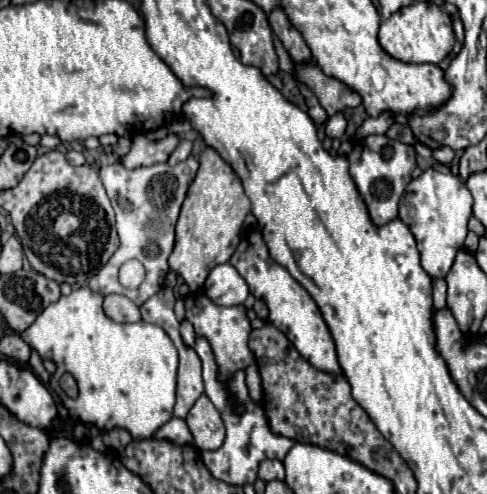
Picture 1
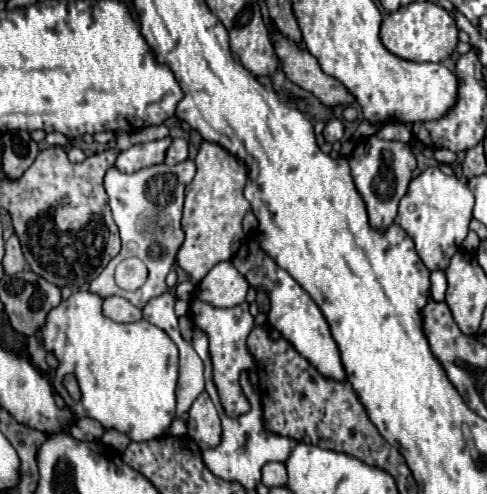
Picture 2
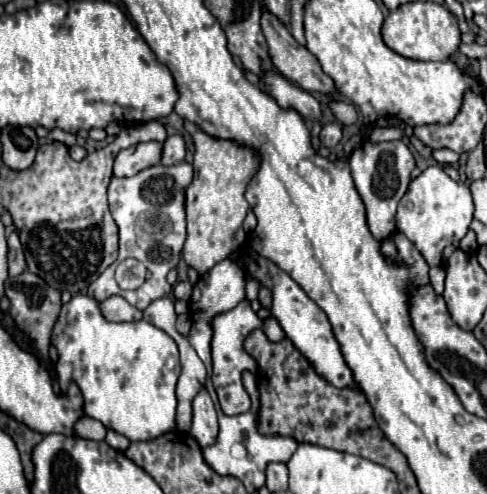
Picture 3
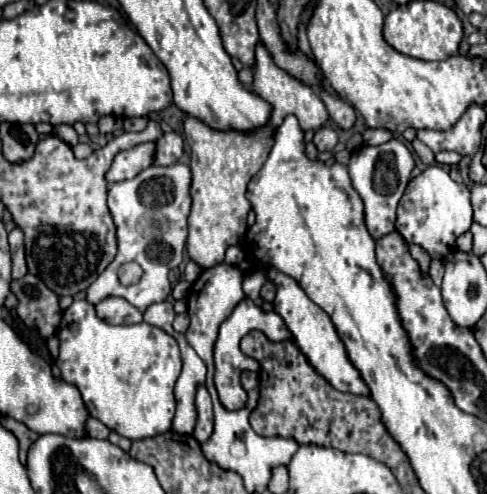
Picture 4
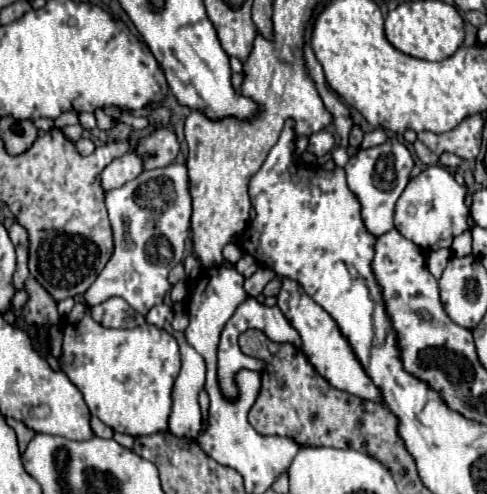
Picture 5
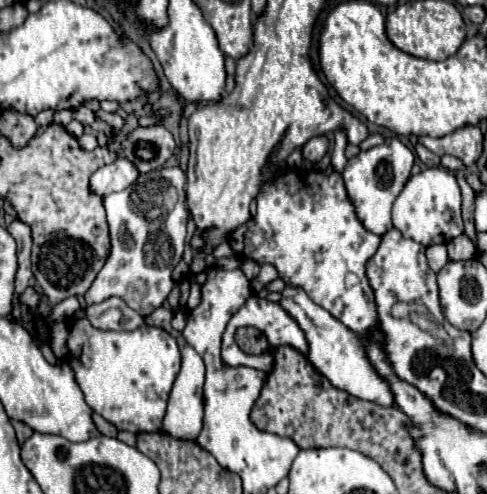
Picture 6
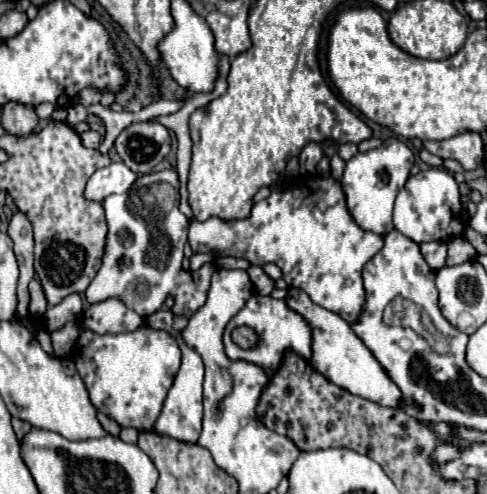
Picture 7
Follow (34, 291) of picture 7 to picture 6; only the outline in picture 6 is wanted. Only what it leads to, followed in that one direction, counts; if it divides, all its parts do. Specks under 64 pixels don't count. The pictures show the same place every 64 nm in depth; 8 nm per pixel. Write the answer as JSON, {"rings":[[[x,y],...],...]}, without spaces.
{"rings":[[[30,286],[22,296],[20,296],[20,302],[26,304],[28,308],[36,308],[36,304],[40,304],[40,290],[36,286]]]}

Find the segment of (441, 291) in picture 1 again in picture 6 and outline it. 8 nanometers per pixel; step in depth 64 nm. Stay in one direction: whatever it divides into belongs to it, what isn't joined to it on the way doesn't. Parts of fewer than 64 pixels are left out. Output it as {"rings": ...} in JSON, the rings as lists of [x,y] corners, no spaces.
{"rings":[[[432,244],[426,248],[426,258],[428,258],[428,266],[434,272],[440,272],[446,264],[448,264],[448,254],[446,254],[446,246],[444,244]]]}

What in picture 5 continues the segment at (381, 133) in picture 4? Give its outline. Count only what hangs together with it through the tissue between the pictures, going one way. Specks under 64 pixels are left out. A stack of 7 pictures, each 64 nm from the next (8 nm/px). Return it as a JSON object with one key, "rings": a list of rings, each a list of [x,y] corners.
{"rings":[[[374,130],[374,132],[368,132],[360,144],[360,148],[372,148],[372,146],[378,146],[378,144],[384,144],[386,142],[386,134],[382,130]]]}

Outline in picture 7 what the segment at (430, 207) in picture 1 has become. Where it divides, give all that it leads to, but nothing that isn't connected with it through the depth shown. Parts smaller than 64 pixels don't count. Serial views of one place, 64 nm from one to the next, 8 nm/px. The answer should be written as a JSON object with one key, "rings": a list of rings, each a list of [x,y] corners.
{"rings":[[[430,168],[410,176],[404,188],[398,192],[394,204],[394,228],[408,236],[410,240],[430,242],[430,240],[452,240],[462,234],[462,220],[460,220],[460,190],[452,174],[444,168]]]}

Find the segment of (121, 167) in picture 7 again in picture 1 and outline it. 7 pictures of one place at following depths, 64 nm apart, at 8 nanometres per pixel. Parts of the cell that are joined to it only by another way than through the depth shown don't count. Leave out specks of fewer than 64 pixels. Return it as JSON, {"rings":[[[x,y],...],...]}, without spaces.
{"rings":[[[138,134],[132,140],[132,148],[128,154],[120,158],[124,168],[140,168],[140,166],[152,166],[158,162],[166,162],[172,150],[178,146],[178,136],[168,134],[162,140],[148,140],[146,136]]]}

